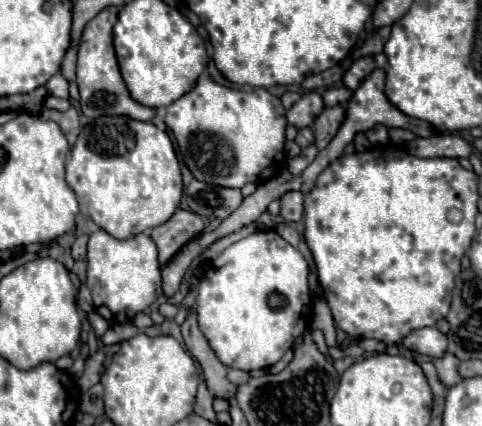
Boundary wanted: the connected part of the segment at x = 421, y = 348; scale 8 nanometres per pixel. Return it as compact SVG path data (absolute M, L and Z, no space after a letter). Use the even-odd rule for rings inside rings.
M418 328L410 332L402 344L418 354L426 354L430 358L440 358L446 354L448 348L448 338L442 334L438 328Z

